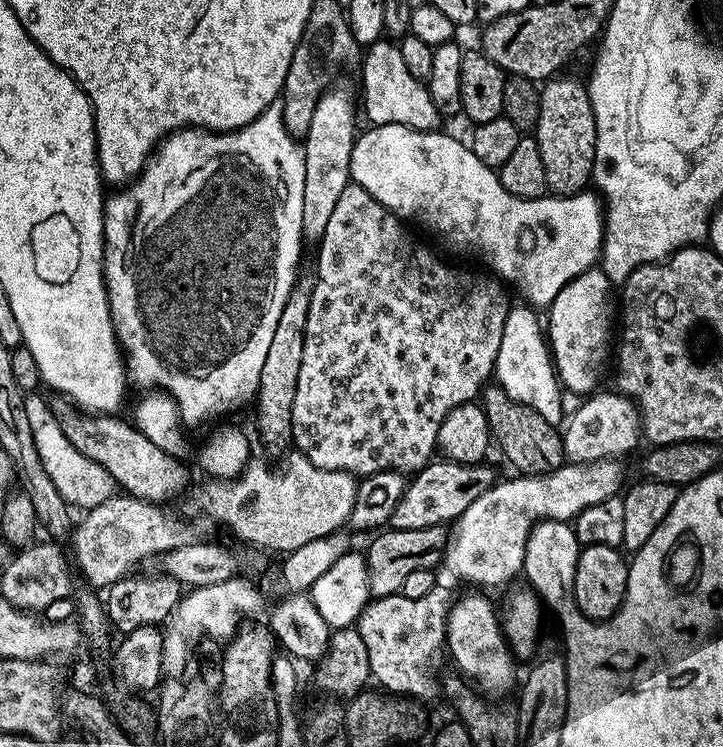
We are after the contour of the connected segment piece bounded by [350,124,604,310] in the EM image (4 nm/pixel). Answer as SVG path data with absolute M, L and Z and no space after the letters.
M378 124L369 127L367 130L369 132L361 131L357 135L356 145L352 151L352 157L350 158L351 183L362 186L362 190L366 190L366 194L370 194L375 200L382 202L382 206L389 208L401 220L405 222L411 221L410 219L417 220L422 227L429 228L432 232L437 232L454 251L468 252L471 248L477 248L484 255L485 262L493 268L489 269L505 285L511 286L513 284L514 287L520 288L521 294L529 300L525 300L529 305L535 306L540 310L547 309L548 305L554 302L558 290L562 290L562 286L566 286L566 282L570 282L578 274L582 274L586 269L593 267L601 259L604 247L604 209L601 197L595 191L585 190L577 192L575 196L545 194L539 196L537 200L523 200L514 194L510 194L510 190L506 190L502 186L499 175L493 169L488 168L482 162L478 162L478 158L474 158L471 147L465 141L463 144L462 141L455 140L452 136L447 136L444 130L416 132L412 128L407 128L401 124Z

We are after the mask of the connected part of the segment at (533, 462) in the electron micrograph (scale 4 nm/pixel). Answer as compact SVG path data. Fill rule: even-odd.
M492 382L483 389L482 407L488 425L492 431L492 439L504 451L504 456L516 467L520 474L543 474L553 472L565 463L564 442L557 425L546 422L538 410L526 406L522 402L512 400L499 384Z

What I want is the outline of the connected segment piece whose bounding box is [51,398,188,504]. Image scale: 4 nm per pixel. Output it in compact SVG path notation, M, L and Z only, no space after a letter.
M63 398L56 400L51 403L52 413L58 418L63 434L70 444L80 454L106 469L127 495L164 504L185 490L188 472L180 464L182 462L156 446L150 438L138 431L133 423L127 423L120 420L121 417L112 414L85 414Z

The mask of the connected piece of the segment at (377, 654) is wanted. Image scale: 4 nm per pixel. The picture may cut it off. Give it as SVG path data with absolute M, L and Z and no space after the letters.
M443 586L434 587L430 590L430 594L422 594L422 598L414 598L413 600L399 594L369 599L354 627L360 636L362 656L368 662L371 679L377 680L381 684L377 685L385 693L397 694L417 702L432 700L436 695L441 695L441 681L439 679L436 681L436 676L432 673L432 668L428 663L445 647L448 612L452 609L453 603L454 596L451 596Z

